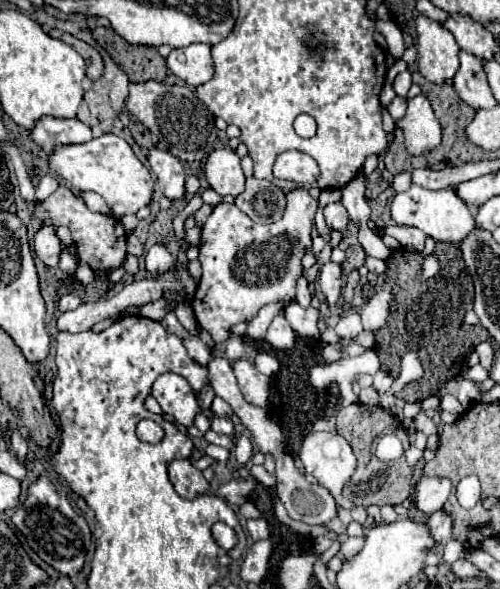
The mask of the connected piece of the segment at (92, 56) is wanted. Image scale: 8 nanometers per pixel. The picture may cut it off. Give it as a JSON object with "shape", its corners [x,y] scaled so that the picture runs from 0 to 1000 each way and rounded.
{"shape":[[[100,51],[100,61],[132,71],[132,75],[140,75],[156,92],[164,92],[164,98],[172,102],[172,129],[180,136],[196,136],[204,129],[208,105],[204,105],[204,95],[196,92],[196,85],[188,85],[180,75],[148,65],[144,58],[132,58],[132,54],[120,54],[120,51]]]}

